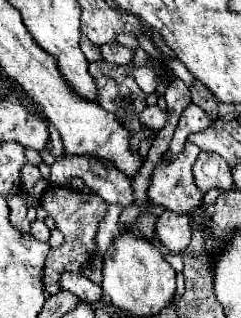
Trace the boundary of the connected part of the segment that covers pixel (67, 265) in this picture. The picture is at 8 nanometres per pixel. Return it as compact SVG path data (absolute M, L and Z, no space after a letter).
M48 187L44 193L48 193L48 195L42 195L40 205L48 211L50 217L54 217L56 227L64 235L64 243L60 247L52 249L50 259L46 259L44 287L50 295L54 295L60 291L62 273L68 271L68 273L82 275L84 267L90 263L94 249L96 249L96 229L106 213L106 201L96 193L82 193L82 191L74 191L68 187Z

